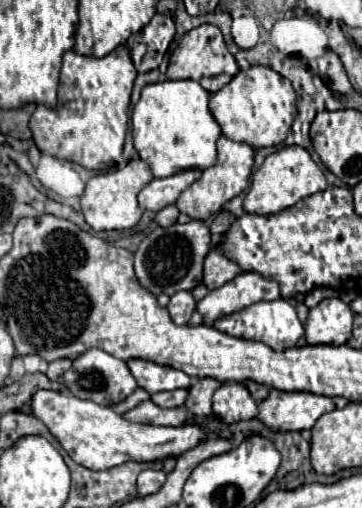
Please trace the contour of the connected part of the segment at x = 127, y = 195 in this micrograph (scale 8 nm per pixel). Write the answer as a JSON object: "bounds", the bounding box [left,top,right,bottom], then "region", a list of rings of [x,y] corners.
{"bounds":[80,159,154,231],"region":[[[132,159],[124,169],[94,175],[86,183],[84,195],[80,197],[80,205],[82,205],[82,213],[86,217],[86,223],[94,231],[106,231],[106,229],[122,231],[122,229],[132,229],[140,221],[140,217],[142,217],[142,209],[138,207],[136,195],[152,179],[154,179],[154,175],[152,175],[148,163],[142,161],[142,159]]]}

